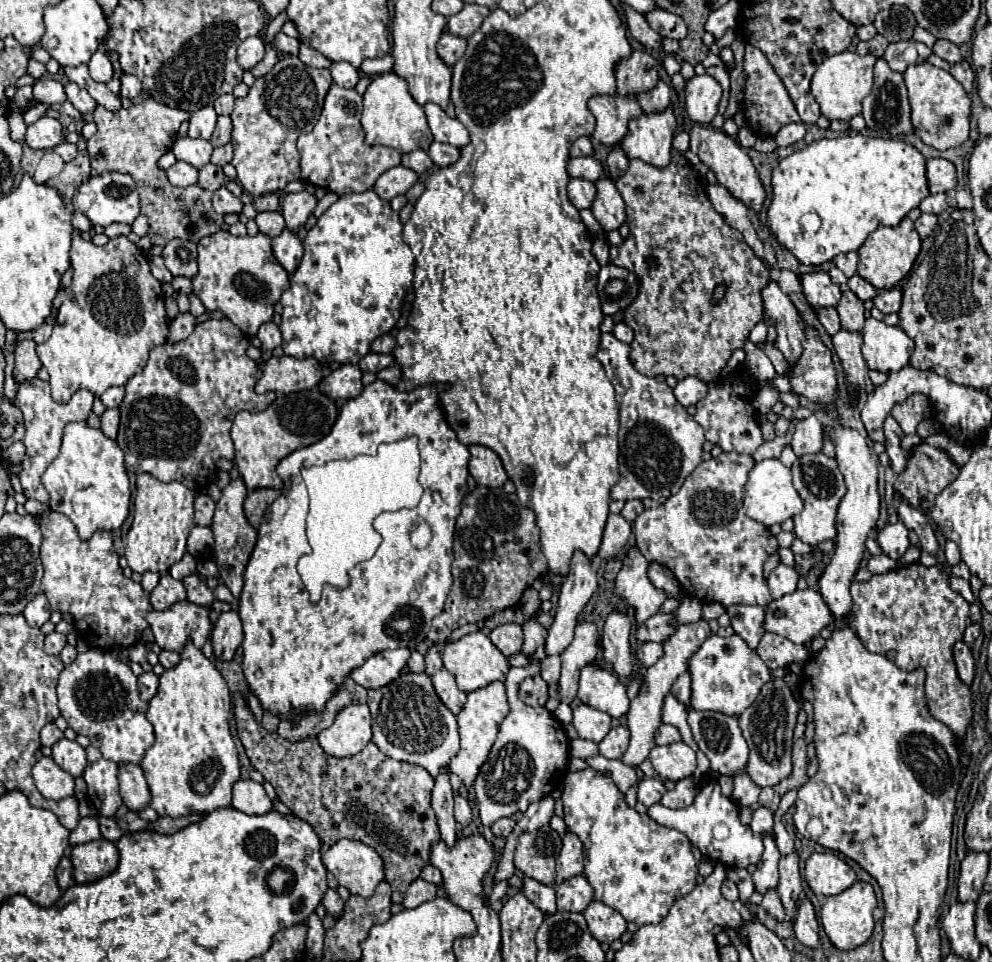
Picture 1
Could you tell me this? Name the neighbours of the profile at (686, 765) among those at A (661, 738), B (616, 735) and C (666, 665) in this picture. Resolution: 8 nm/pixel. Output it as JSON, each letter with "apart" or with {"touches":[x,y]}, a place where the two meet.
{"A":{"touches":[668,744]},"B":"apart","C":{"touches":[650,750]}}

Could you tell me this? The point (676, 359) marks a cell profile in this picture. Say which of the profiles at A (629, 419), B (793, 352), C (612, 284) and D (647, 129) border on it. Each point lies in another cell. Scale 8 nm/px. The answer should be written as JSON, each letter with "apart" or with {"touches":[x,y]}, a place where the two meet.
{"A":{"touches":[638,370]},"B":{"touches":[762,300]},"C":{"touches":[634,274]},"D":{"touches":[653,164]}}

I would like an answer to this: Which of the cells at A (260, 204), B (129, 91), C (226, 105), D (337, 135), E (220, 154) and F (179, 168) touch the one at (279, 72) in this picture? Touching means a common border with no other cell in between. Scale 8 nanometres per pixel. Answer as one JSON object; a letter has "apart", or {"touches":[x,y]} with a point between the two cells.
{"A":{"touches":[267,193]},"B":"apart","C":{"touches":[233,106]},"D":{"touches":[310,131]},"E":{"touches":[233,151]},"F":"apart"}

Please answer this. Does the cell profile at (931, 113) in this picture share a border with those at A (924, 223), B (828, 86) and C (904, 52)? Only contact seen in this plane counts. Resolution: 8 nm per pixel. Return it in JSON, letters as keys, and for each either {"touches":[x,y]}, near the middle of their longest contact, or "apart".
{"A":"apart","B":"apart","C":{"touches":[914,64]}}

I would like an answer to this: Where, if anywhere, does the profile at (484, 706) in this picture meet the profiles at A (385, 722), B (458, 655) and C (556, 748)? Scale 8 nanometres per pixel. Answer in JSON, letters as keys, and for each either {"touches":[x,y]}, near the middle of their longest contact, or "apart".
{"A":{"touches":[459,739]},"B":{"touches":[484,686]},"C":{"touches":[497,733]}}

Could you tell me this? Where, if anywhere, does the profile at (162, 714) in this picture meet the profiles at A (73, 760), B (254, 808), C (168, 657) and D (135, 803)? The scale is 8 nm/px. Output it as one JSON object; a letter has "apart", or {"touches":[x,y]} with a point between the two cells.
{"A":"apart","B":{"touches":[231,790]},"C":{"touches":[176,665]},"D":{"touches":[146,782]}}

